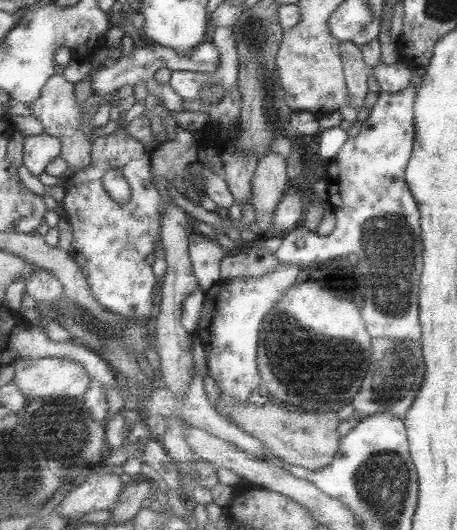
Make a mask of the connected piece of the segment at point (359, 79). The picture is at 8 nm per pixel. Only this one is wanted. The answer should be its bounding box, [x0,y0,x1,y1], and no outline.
[340,41,369,110]

